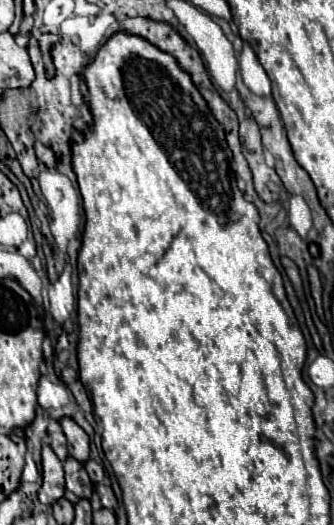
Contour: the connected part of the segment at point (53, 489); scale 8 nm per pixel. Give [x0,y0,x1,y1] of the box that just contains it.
[40,446,64,506]

